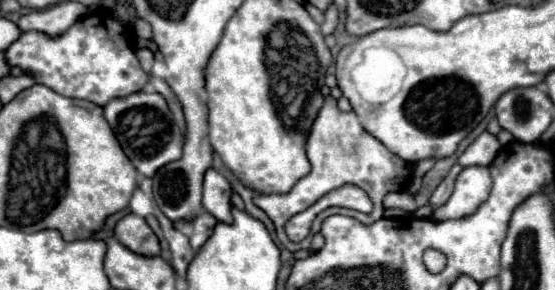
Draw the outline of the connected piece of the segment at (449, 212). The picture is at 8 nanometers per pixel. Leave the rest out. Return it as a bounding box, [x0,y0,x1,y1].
[433,166,493,220]

